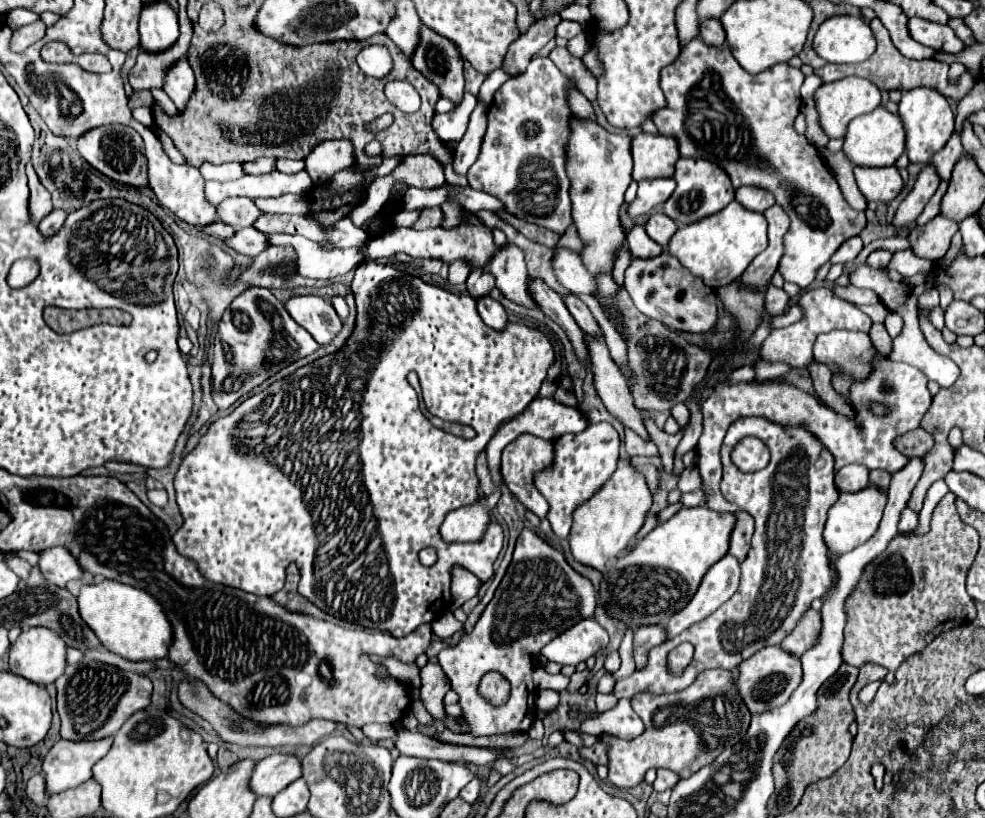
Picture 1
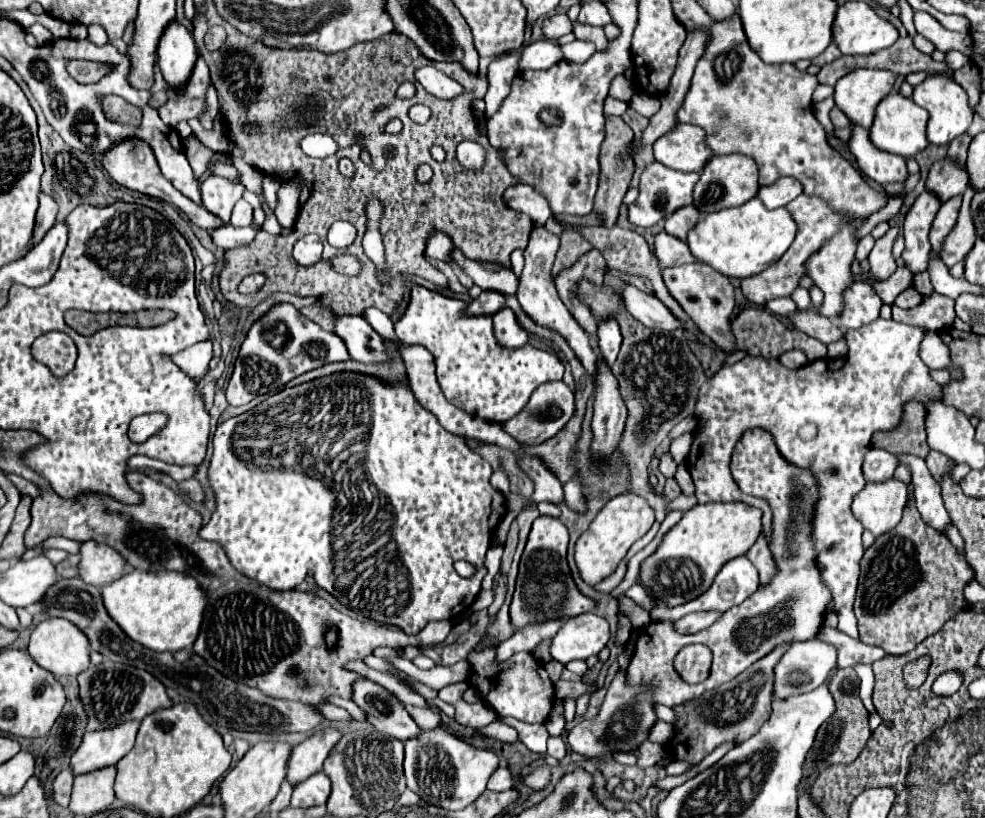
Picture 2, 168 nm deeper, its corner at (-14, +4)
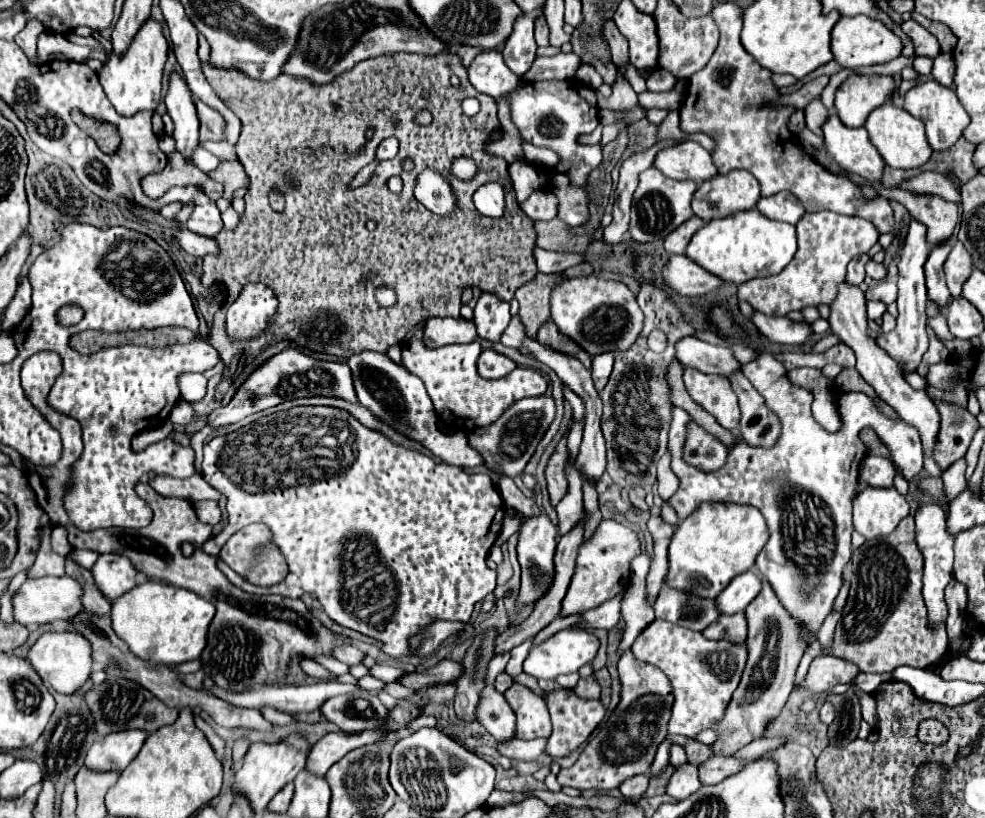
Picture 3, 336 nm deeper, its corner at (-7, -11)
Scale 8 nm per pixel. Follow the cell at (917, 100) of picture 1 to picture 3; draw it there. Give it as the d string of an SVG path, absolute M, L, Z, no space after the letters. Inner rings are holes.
M933 79L925 81L925 83L919 83L913 89L909 89L905 93L903 109L909 111L911 115L919 117L925 123L927 139L929 139L929 143L931 143L931 147L935 151L945 151L945 149L953 147L955 141L961 137L963 129L969 125L969 115L967 115L965 107L961 105L957 93L953 89L949 89L949 87L943 87L941 83L937 83Z

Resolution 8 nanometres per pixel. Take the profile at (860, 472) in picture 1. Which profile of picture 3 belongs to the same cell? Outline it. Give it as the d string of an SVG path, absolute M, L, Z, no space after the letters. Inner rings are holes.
M869 455L861 465L859 477L873 487L891 487L895 475L897 475L897 469L891 463L891 459L881 455Z

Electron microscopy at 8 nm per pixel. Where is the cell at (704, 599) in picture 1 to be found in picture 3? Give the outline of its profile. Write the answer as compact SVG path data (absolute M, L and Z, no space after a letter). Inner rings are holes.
M747 571L737 575L729 587L717 597L719 609L725 615L731 615L735 611L745 611L745 607L759 595L763 585L763 577L757 575L757 571Z

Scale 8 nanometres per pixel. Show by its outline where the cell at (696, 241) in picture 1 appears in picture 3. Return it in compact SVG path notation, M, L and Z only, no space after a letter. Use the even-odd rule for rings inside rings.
M757 209L737 211L725 219L709 221L695 233L687 245L685 255L703 269L721 277L727 283L745 283L755 277L769 277L781 273L797 251L797 233L789 223L779 223L763 217Z

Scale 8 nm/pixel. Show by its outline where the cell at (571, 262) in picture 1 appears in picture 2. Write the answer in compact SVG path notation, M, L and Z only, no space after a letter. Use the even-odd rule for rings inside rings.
M624 284L622 298L624 298L626 310L636 320L640 320L644 326L658 328L658 330L664 330L664 332L674 330L674 328L682 328L680 322L670 314L670 310L656 296L640 292L632 284Z

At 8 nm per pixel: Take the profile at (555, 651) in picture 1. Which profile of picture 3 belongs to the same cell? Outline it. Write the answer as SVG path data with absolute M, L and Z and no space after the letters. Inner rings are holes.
M563 629L559 633L555 633L553 637L545 639L543 643L535 645L525 663L523 663L523 671L535 679L555 679L559 675L565 675L565 673L575 673L579 671L585 663L591 663L595 653L597 653L597 647L599 647L599 641L593 633L589 631L581 631L581 629Z

